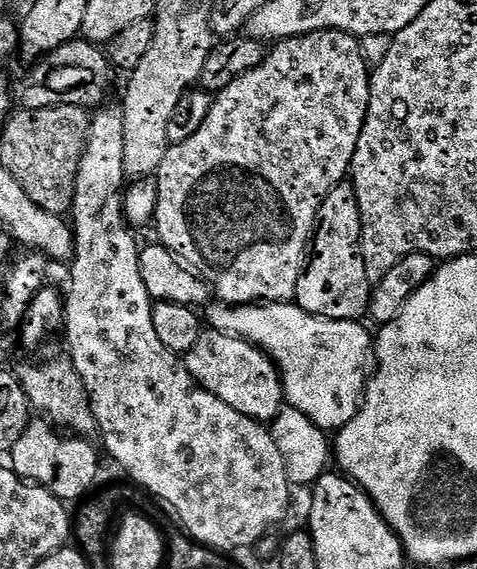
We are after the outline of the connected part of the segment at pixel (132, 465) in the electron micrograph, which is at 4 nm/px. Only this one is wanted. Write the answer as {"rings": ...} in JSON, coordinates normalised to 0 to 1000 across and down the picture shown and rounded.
{"rings":[[[222,185],[205,192],[193,202],[187,218],[187,251],[178,257],[174,281],[166,288],[166,309],[157,323],[157,344],[153,346],[153,366],[149,371],[149,395],[157,406],[157,445],[149,455],[153,476],[147,478],[145,517],[134,518],[136,525],[136,571],[132,575],[132,594],[145,599],[140,627],[153,634],[153,643],[166,654],[174,675],[187,691],[191,717],[199,724],[199,738],[208,757],[208,770],[220,775],[229,798],[298,854],[314,861],[329,875],[340,875],[358,895],[371,902],[375,916],[388,923],[386,937],[403,951],[438,961],[440,967],[474,970],[472,967],[505,967],[512,960],[537,961],[549,946],[566,937],[570,924],[581,924],[597,910],[606,896],[606,861],[610,849],[606,831],[593,815],[593,801],[585,801],[585,787],[572,772],[572,757],[553,742],[539,742],[526,731],[509,731],[509,724],[493,724],[484,710],[459,703],[442,689],[434,689],[421,677],[396,659],[386,634],[373,624],[358,620],[333,598],[325,585],[325,569],[317,562],[321,547],[321,525],[312,522],[308,504],[300,499],[300,485],[291,482],[291,425],[279,420],[281,406],[266,395],[262,383],[262,332],[266,327],[266,308],[258,295],[258,211],[262,209],[260,192],[252,185]]]}

